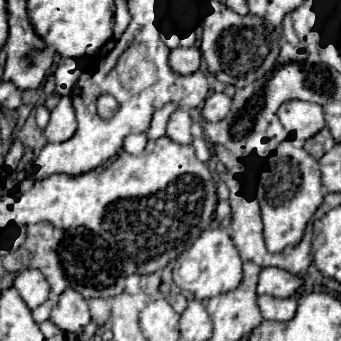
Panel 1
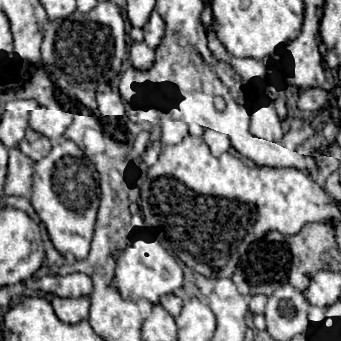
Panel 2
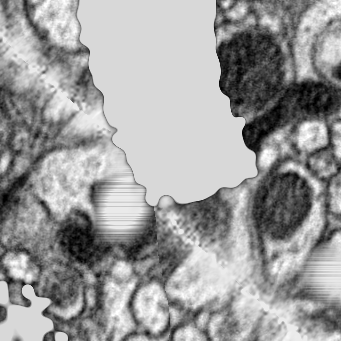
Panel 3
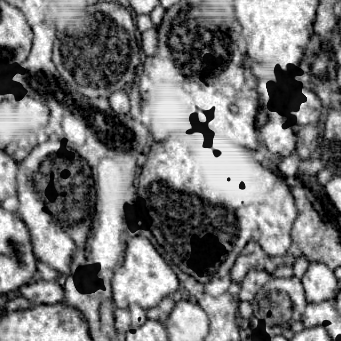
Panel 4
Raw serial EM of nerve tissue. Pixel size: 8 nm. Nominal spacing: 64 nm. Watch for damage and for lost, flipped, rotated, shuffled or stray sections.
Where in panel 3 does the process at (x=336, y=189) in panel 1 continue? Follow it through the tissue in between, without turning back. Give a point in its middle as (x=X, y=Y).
(x=340, y=195)

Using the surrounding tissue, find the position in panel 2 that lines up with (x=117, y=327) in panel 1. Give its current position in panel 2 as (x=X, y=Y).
(x=236, y=328)

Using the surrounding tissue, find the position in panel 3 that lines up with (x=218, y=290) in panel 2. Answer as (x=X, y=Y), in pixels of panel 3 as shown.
(x=130, y=270)

